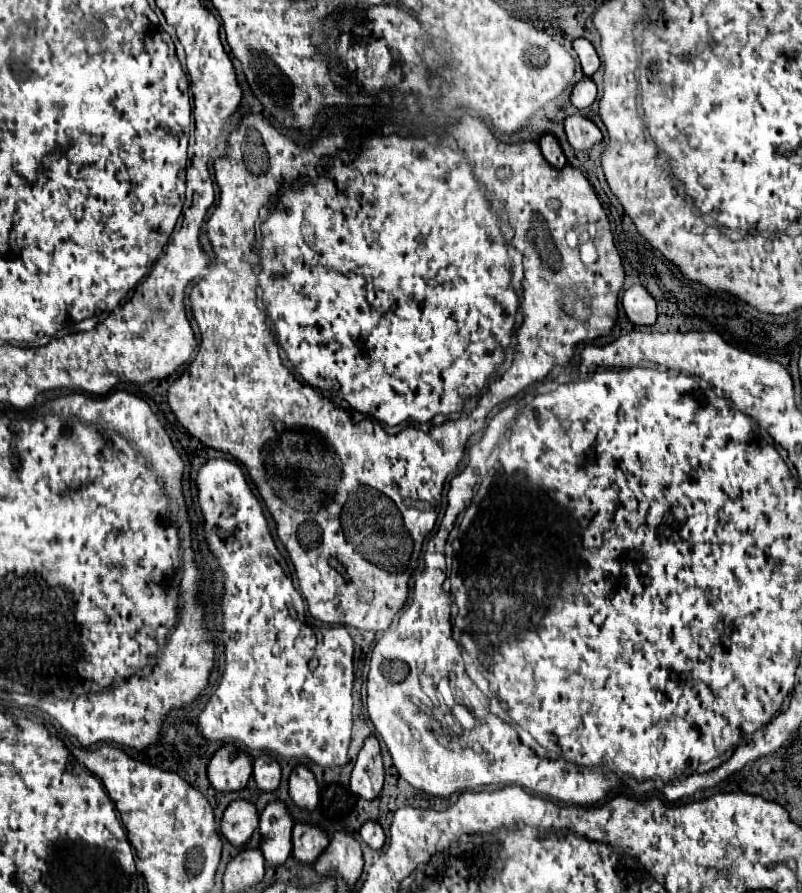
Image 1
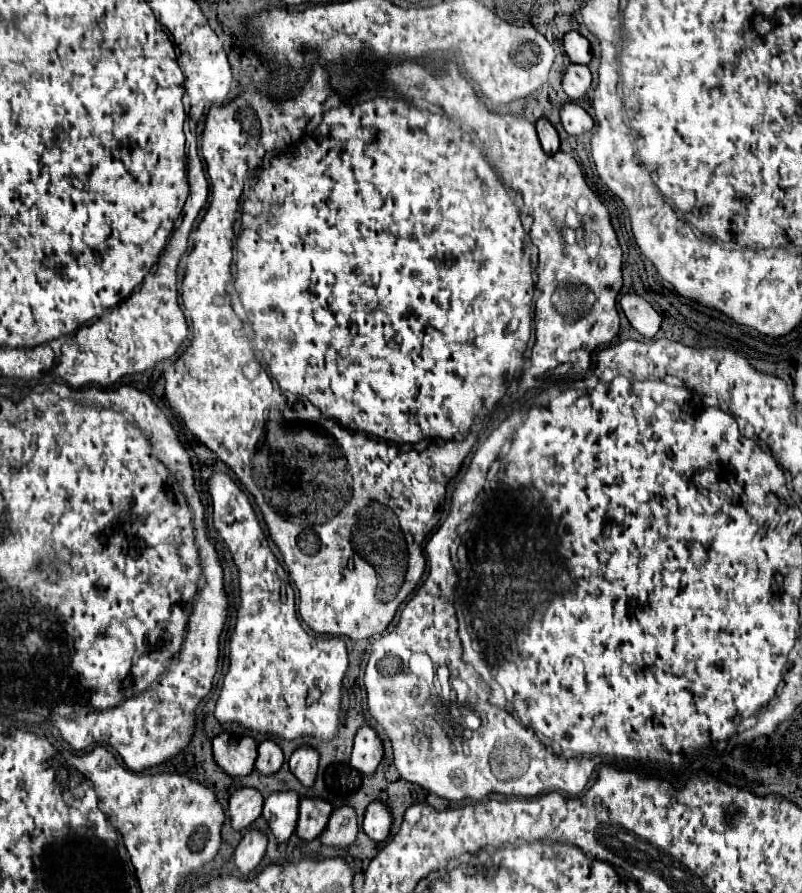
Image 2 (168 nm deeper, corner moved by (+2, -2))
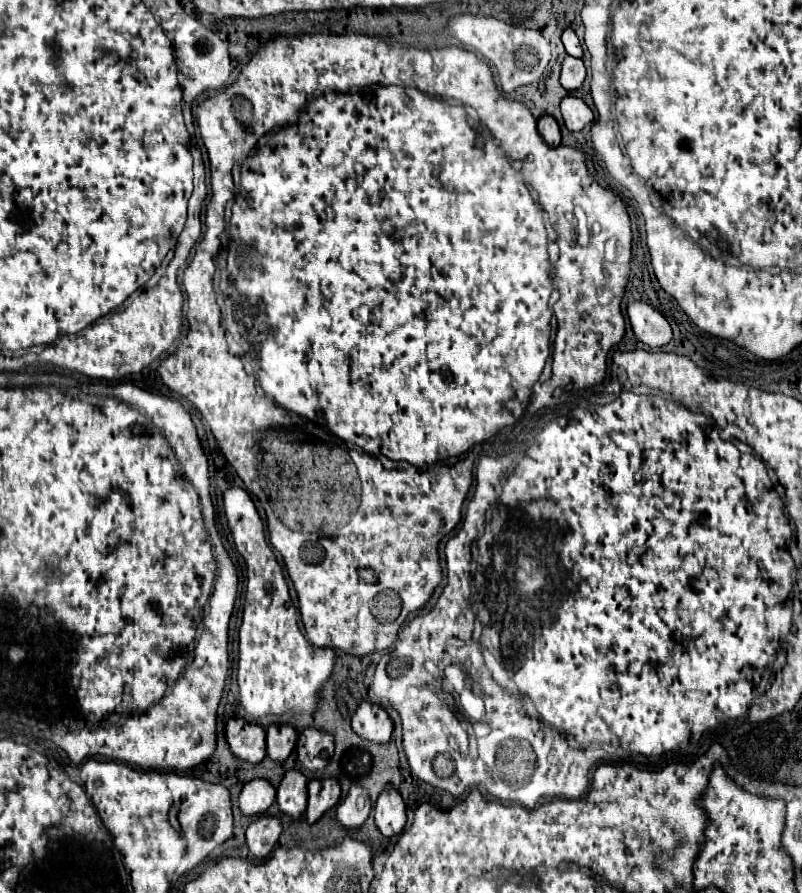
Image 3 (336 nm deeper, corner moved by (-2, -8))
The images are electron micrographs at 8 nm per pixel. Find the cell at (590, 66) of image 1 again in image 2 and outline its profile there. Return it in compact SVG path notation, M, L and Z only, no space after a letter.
M568 31L564 35L564 49L566 49L566 55L570 57L572 63L580 63L580 65L590 63L590 57L592 57L590 43L578 31Z

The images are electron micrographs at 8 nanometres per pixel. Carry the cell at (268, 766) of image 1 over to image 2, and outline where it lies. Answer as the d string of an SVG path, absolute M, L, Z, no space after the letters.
M264 739L260 745L258 745L258 759L256 759L256 769L262 773L262 775L272 775L280 769L284 761L284 755L282 755L282 749L270 741L270 739Z

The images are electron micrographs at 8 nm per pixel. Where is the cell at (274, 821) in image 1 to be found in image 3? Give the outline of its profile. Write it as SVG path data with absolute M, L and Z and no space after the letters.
M288 771L278 787L276 803L288 819L298 821L306 811L306 795L306 777L300 771Z

